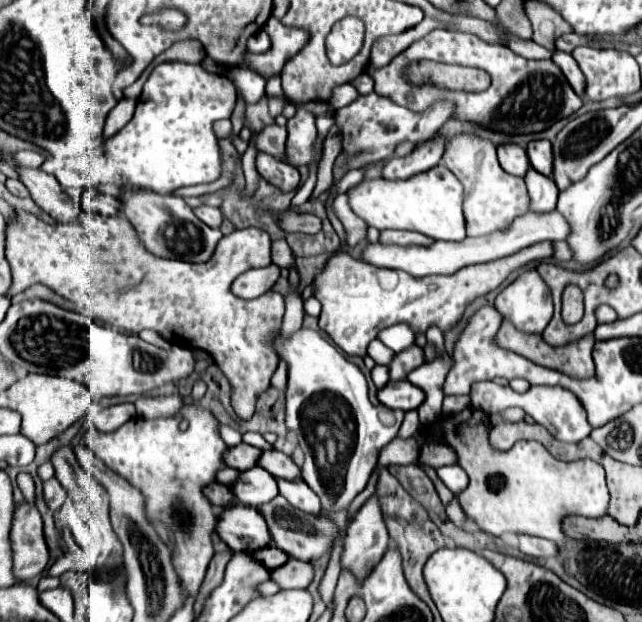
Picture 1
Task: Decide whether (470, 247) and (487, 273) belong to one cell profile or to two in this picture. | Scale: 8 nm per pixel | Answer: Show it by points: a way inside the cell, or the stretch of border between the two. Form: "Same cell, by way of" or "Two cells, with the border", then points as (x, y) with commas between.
Two cells, with the border (425, 277), (451, 275), (462, 270), (465, 266), (484, 264), (512, 256), (533, 244)

